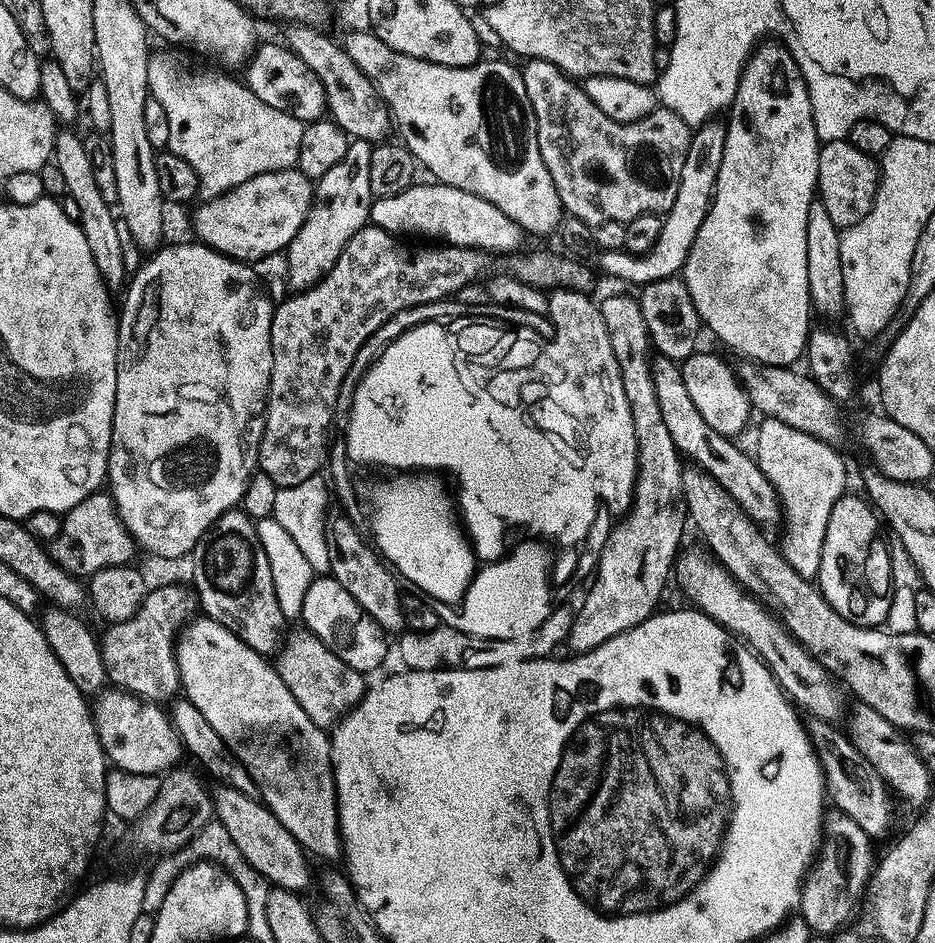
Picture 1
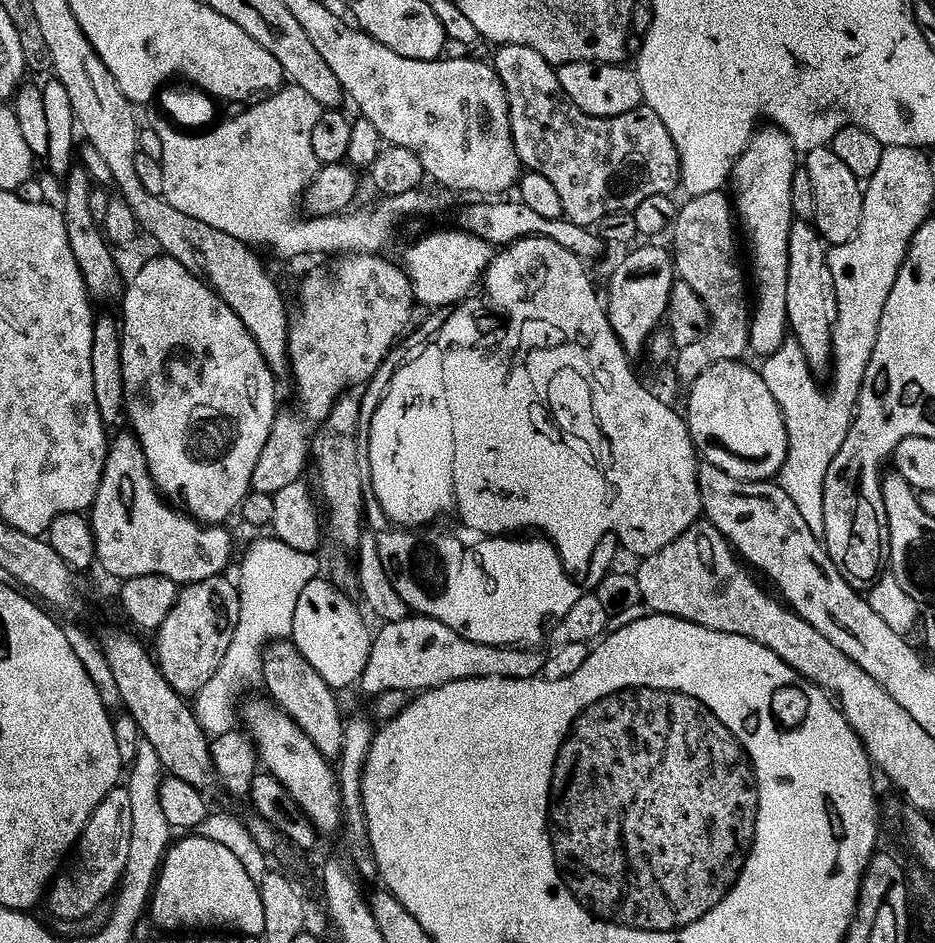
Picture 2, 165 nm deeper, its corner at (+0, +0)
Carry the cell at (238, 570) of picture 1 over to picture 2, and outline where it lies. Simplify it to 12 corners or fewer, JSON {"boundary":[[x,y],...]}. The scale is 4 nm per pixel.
{"boundary":[[291,639],[263,649],[267,699],[329,758],[345,719],[337,693]]}

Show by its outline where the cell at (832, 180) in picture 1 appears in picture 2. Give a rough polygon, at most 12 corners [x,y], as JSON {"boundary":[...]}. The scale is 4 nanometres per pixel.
{"boundary":[[831,147],[802,166],[814,190],[811,223],[825,245],[862,222],[861,181]]}

